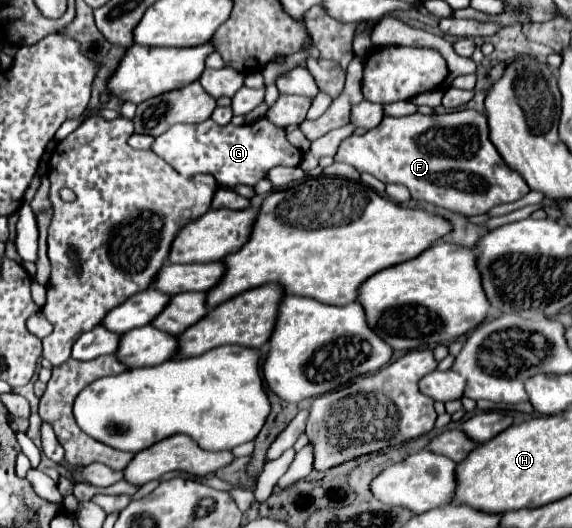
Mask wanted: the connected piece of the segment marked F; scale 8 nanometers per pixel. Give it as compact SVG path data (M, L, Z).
M474 109L444 115L384 117L374 131L344 139L334 161L348 163L360 173L370 173L386 185L404 185L412 199L428 201L464 217L488 213L494 205L518 201L530 191L520 175L506 167L488 139L486 115Z

